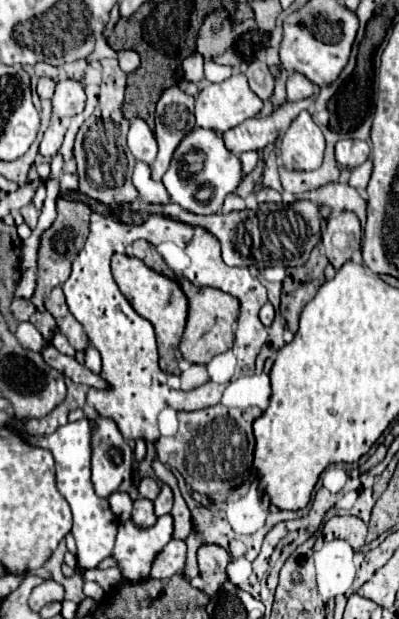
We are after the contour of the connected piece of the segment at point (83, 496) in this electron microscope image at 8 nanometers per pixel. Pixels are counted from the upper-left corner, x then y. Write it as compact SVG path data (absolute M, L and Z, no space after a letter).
M87 417L67 423L47 437L29 437L29 443L49 449L55 457L57 489L67 499L73 511L73 537L77 541L79 567L95 569L103 559L113 555L113 541L117 535L117 517L111 513L107 499L99 497L91 483L91 435L95 423Z

